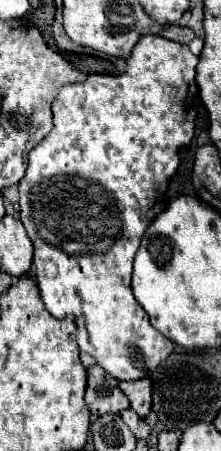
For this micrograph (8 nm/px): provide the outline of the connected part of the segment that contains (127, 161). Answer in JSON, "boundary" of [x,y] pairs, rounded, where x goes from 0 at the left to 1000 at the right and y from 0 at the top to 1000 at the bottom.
{"boundary":[[[665,78],[647,86],[629,86],[629,95],[602,104],[593,124],[566,131],[566,166],[403,166],[394,180],[376,184],[339,184],[339,188],[294,188],[285,202],[267,202],[267,211],[240,224],[240,286],[222,290],[222,299],[131,339],[131,370],[122,370],[122,388],[95,397],[86,406],[86,455],[95,455],[95,494],[113,499],[113,512],[131,521],[131,530],[149,534],[158,548],[158,570],[149,570],[149,588],[158,588],[158,610],[167,610],[167,636],[176,636],[176,654],[186,667],[204,676],[213,690],[231,690],[231,698],[249,707],[294,707],[303,698],[321,698],[339,707],[348,721],[348,761],[357,774],[403,783],[502,836],[566,845],[566,840],[647,840],[674,836],[719,805],[783,778],[783,756],[765,756],[756,747],[738,747],[710,729],[683,725],[665,694],[647,690],[647,681],[620,672],[620,663],[602,659],[593,645],[593,601],[602,601],[602,570],[629,552],[629,539],[665,512],[665,503],[683,499],[683,490],[747,468],[765,437],[756,437],[756,419],[765,419],[765,401],[774,392],[801,384],[810,375],[810,330],[855,322],[873,308],[873,290],[882,290],[882,264],[891,264],[891,184],[882,184],[882,149],[891,149],[891,126],[855,113],[846,100],[738,86],[719,78]]]}

